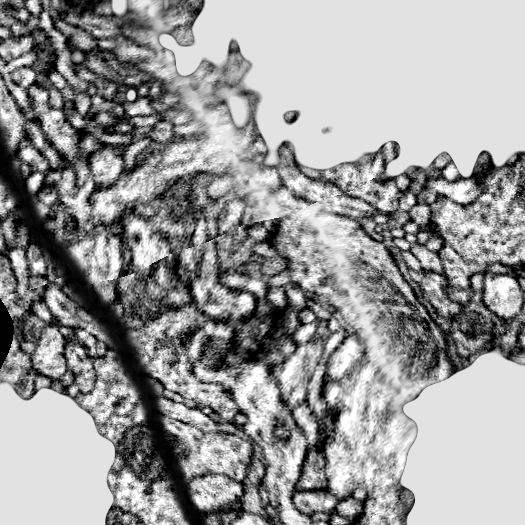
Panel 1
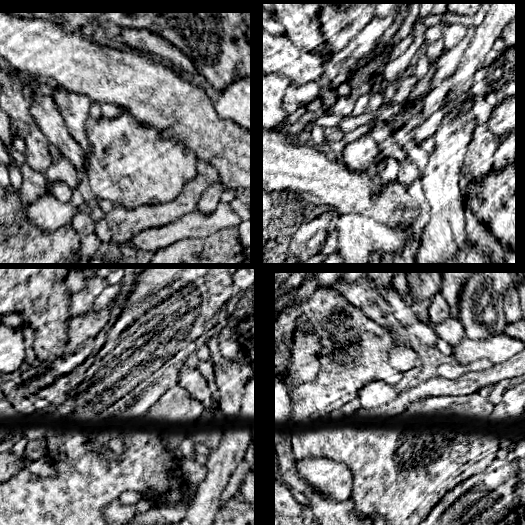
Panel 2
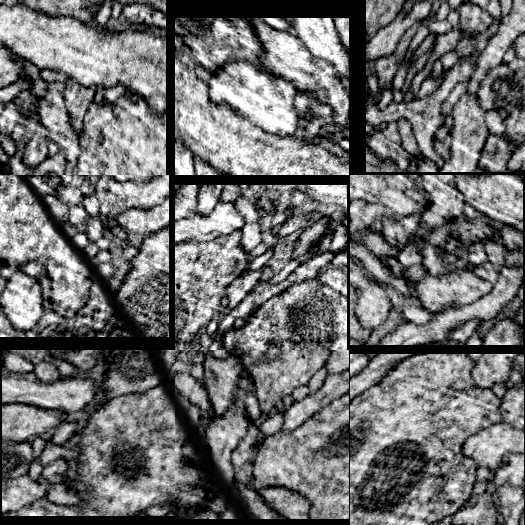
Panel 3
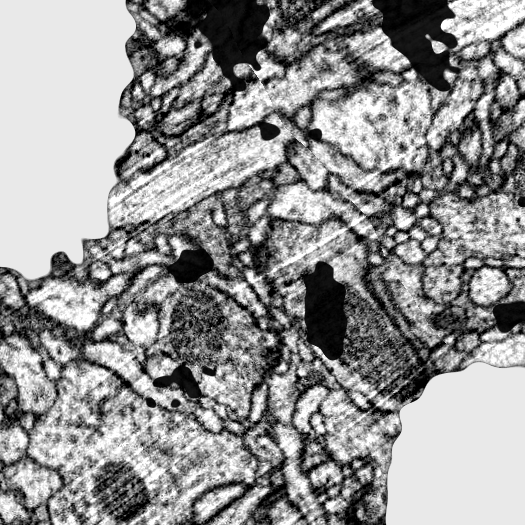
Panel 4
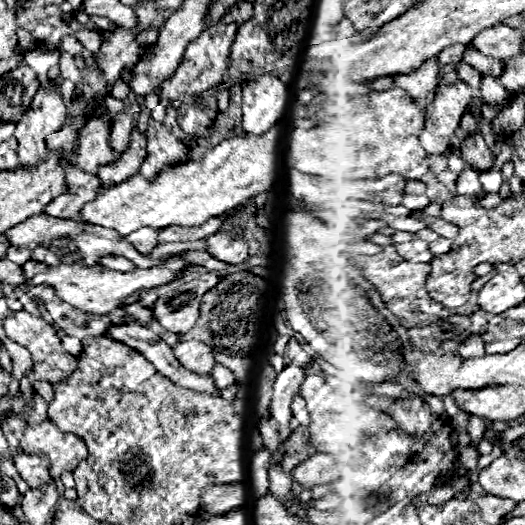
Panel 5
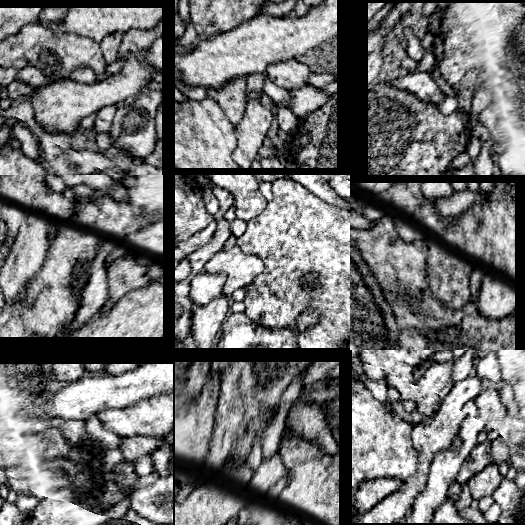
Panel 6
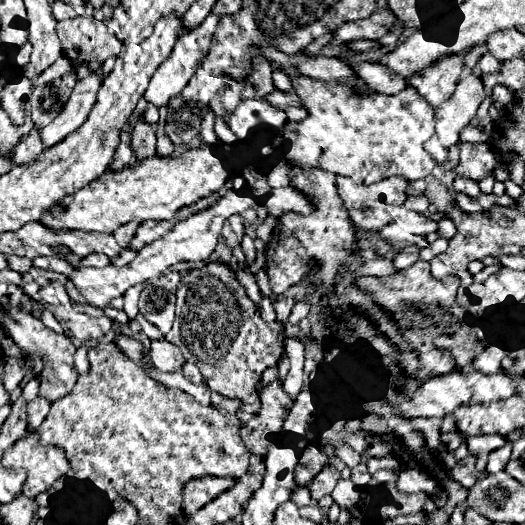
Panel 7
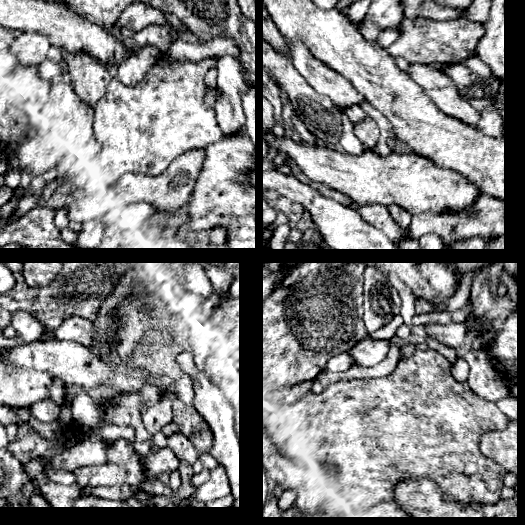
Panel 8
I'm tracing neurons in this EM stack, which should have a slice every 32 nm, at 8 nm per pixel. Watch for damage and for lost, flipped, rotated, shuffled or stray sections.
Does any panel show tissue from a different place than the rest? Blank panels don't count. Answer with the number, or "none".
none

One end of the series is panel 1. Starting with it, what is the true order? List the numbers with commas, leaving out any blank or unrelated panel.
1, 2, 3, 4, 5, 6, 7, 8

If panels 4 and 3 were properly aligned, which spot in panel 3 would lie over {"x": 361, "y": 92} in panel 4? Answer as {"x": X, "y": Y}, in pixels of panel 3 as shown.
{"x": 138, "y": 105}

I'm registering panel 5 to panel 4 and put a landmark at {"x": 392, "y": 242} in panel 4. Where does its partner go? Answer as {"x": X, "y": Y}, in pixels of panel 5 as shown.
{"x": 390, "y": 241}

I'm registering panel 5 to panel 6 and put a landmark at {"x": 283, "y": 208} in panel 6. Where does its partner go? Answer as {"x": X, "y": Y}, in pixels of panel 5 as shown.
{"x": 102, "y": 372}

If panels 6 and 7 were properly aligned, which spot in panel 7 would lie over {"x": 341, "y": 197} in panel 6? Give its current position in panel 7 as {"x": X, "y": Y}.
{"x": 163, "y": 372}

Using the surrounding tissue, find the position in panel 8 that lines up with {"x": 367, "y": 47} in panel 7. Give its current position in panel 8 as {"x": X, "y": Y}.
{"x": 146, "y": 36}

